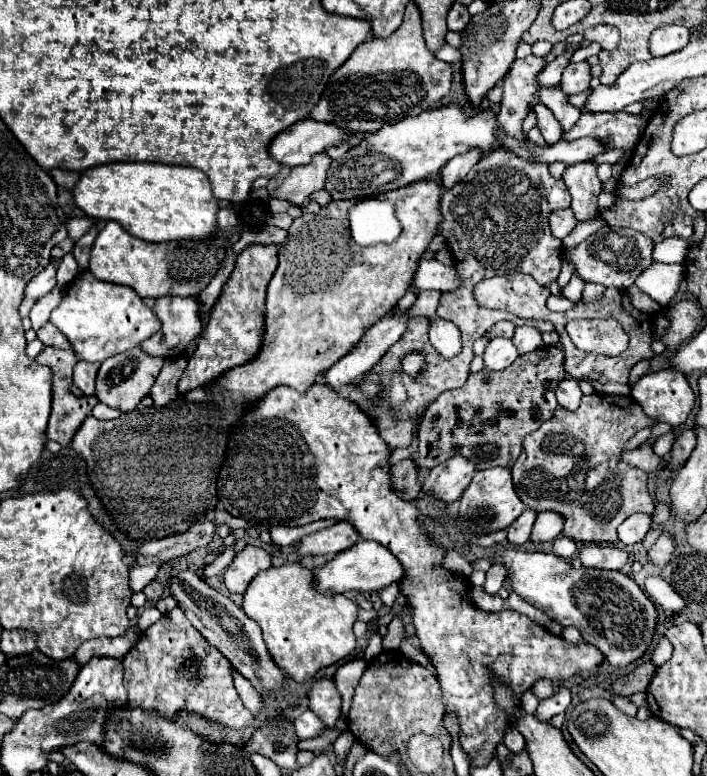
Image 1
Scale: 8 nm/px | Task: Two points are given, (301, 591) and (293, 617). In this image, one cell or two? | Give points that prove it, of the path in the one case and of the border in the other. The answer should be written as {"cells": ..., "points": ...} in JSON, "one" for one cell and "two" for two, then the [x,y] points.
{"cells":"one","points":[[290,604]]}

